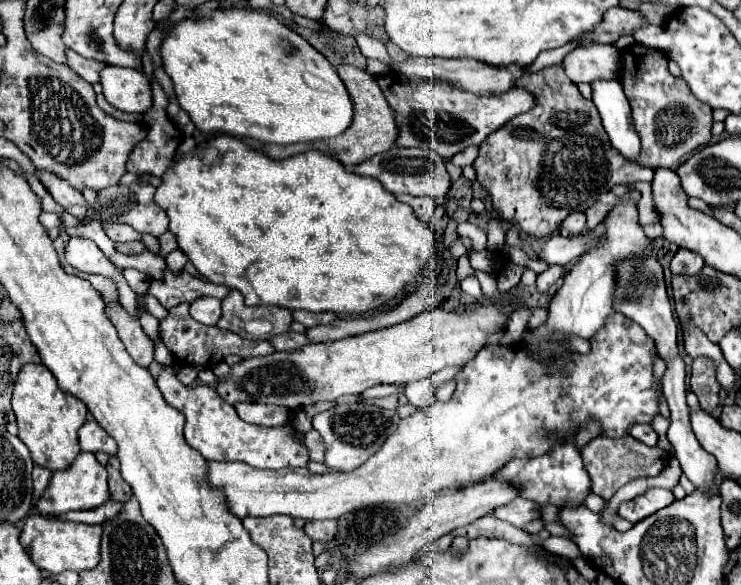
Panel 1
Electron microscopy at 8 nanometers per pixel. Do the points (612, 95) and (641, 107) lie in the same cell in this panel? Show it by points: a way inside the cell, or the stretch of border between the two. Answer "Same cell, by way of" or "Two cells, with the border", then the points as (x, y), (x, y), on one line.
Two cells, with the border (619, 80), (631, 107), (634, 127), (641, 139), (641, 153), (637, 162)

